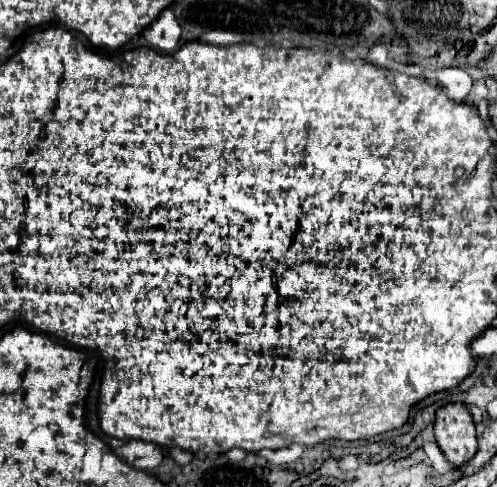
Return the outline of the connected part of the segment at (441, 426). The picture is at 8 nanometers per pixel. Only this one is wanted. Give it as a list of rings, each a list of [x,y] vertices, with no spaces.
[[[448,404],[438,410],[434,424],[436,442],[452,468],[462,468],[478,452],[474,420],[464,404]]]

